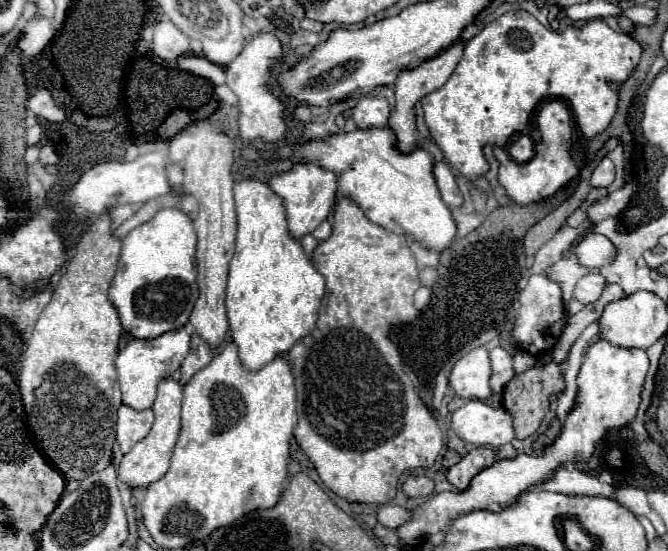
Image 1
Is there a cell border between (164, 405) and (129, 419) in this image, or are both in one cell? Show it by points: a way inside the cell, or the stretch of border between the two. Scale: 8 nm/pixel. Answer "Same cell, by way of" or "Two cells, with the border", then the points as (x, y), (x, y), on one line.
Two cells, with the border (124, 455), (127, 455), (130, 449), (150, 432), (154, 422), (152, 408)

